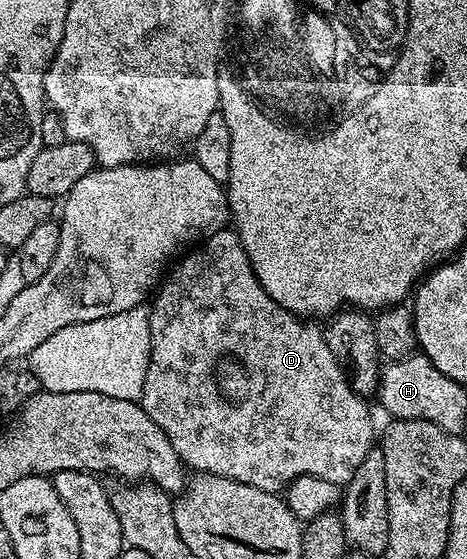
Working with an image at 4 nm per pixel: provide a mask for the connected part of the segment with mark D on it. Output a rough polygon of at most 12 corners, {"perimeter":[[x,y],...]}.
{"perimeter":[[237,231],[150,307],[140,400],[183,464],[352,481],[367,400]]}

